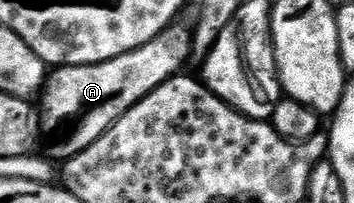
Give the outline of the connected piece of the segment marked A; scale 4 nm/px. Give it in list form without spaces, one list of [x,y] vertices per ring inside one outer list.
[[[171,25],[162,34],[156,36],[151,43],[145,43],[140,49],[129,51],[126,55],[116,57],[112,61],[104,61],[96,65],[80,65],[79,67],[60,67],[49,72],[48,78],[40,92],[40,131],[50,135],[49,158],[54,161],[65,161],[76,157],[88,145],[92,145],[106,130],[116,122],[128,109],[132,109],[148,93],[152,93],[161,83],[167,83],[183,70],[186,58],[192,55],[192,39],[186,35],[179,25]]]

